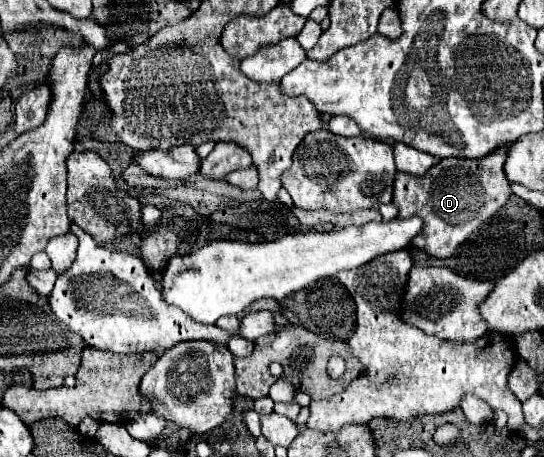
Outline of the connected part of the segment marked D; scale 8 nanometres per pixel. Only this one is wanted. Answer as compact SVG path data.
M506 147L488 155L488 159L440 159L426 175L396 173L394 203L400 209L398 217L422 217L424 231L412 241L412 247L446 259L450 257L488 217L500 211L510 199L512 190L504 173Z

